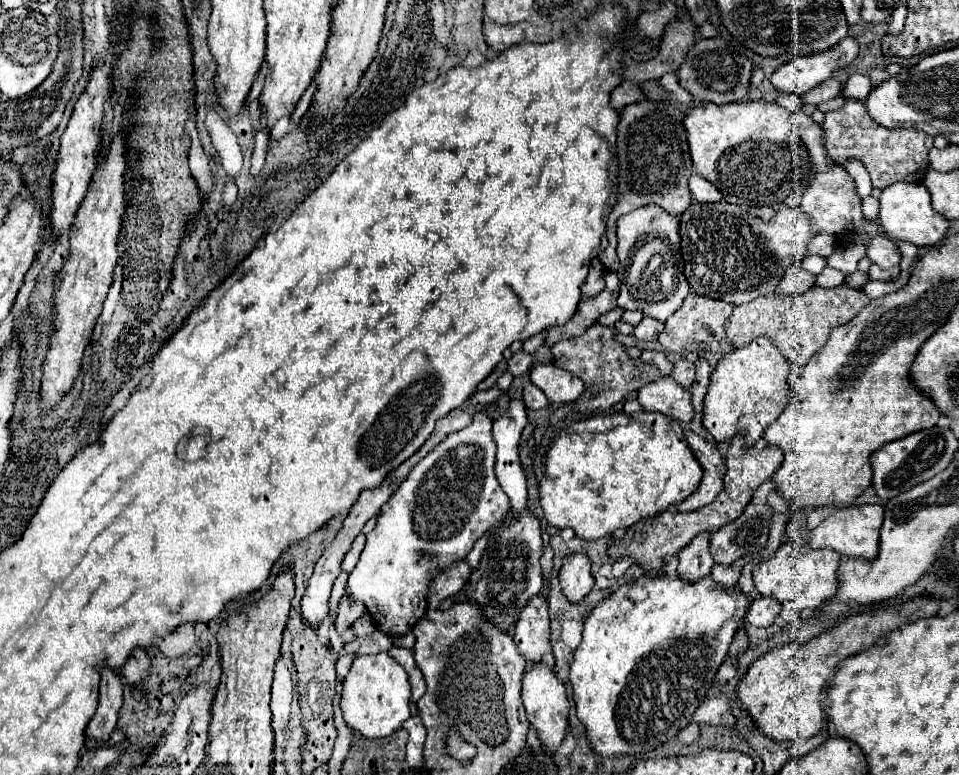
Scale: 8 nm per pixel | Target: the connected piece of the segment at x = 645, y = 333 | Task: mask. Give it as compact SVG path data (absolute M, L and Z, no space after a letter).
M645 316L645 318L635 326L633 336L635 336L639 342L649 342L649 340L657 340L657 336L659 336L661 332L663 332L663 322Z

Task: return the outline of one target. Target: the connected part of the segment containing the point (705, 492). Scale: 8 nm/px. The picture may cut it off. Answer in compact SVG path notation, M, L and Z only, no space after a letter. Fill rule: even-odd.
M685 428L685 440L703 468L703 478L701 478L699 488L685 502L677 504L677 510L693 512L693 510L699 510L699 508L711 504L713 498L723 490L725 466L723 466L723 456L717 450L717 444L711 442L709 438L699 436L699 434L691 432L689 428Z

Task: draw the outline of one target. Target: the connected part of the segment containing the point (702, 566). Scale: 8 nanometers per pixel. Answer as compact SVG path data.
M699 534L687 548L683 548L683 552L679 554L679 566L677 566L679 578L687 582L697 582L699 578L709 576L713 558L709 554L707 544L709 544L709 536Z

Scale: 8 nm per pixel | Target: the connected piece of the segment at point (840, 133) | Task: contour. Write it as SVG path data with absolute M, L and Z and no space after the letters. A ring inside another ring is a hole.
M849 100L841 110L833 110L825 114L823 122L825 148L829 158L843 166L847 160L855 158L863 162L867 168L873 188L887 188L891 182L923 182L925 172L929 168L929 150L933 146L933 138L915 128L883 128L869 114L863 102Z

